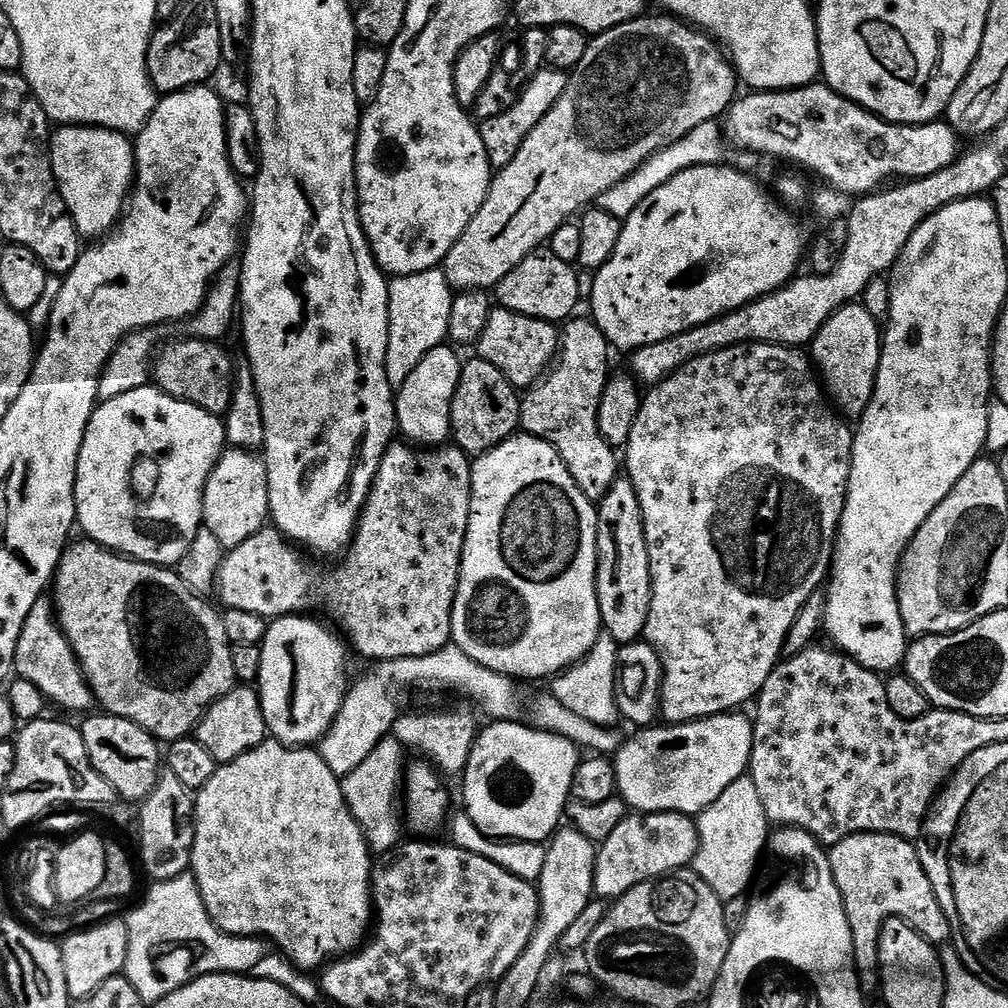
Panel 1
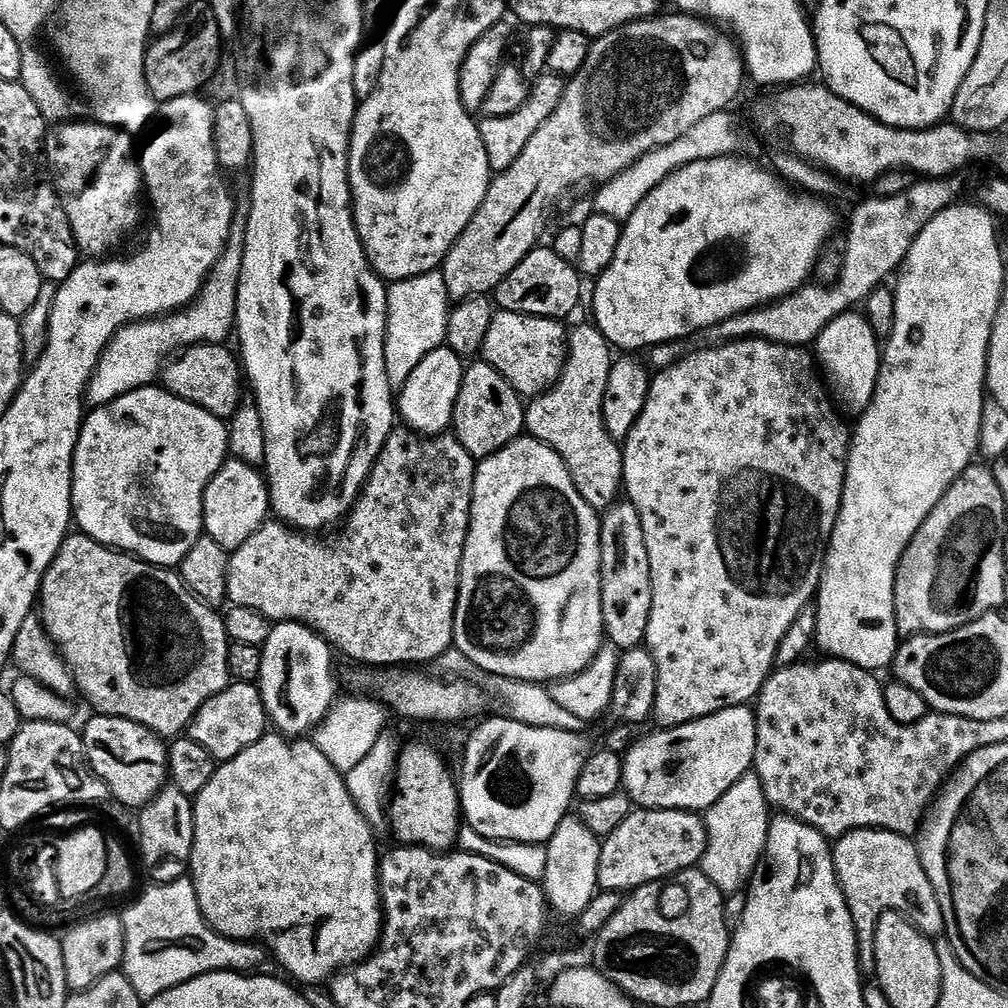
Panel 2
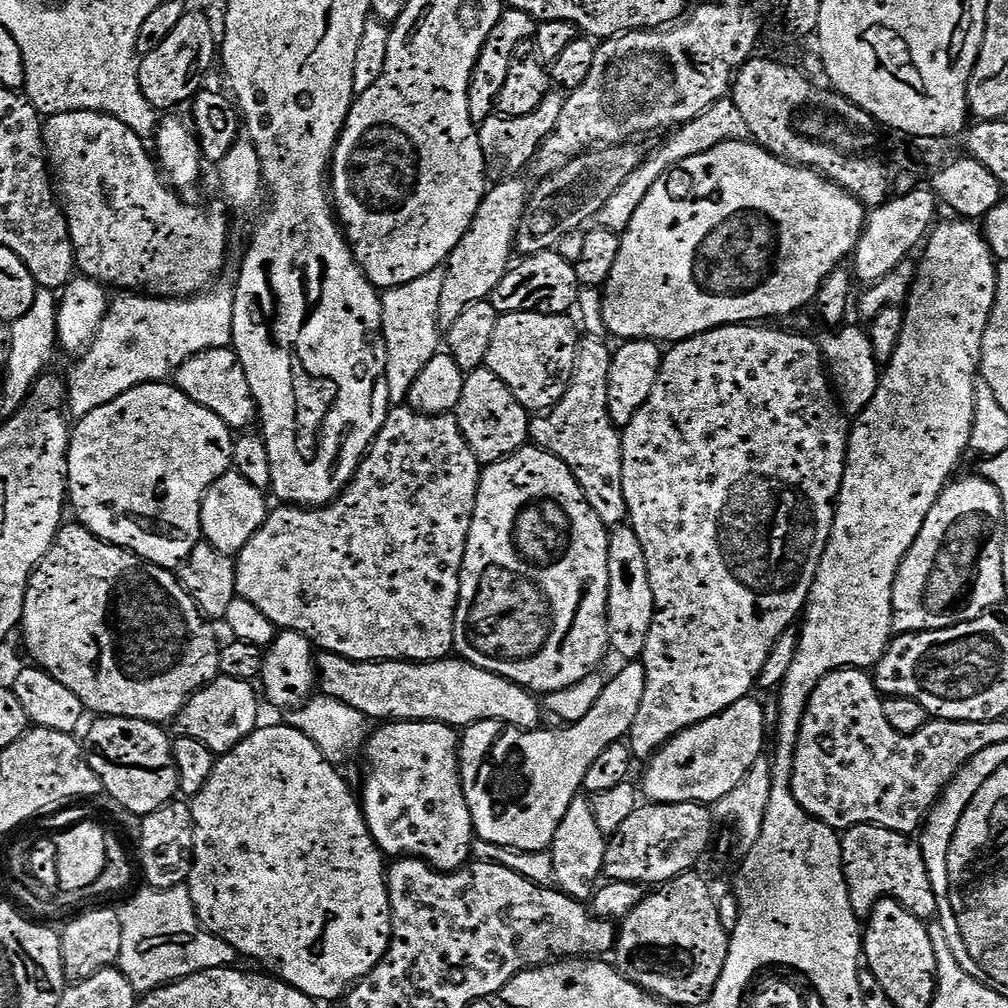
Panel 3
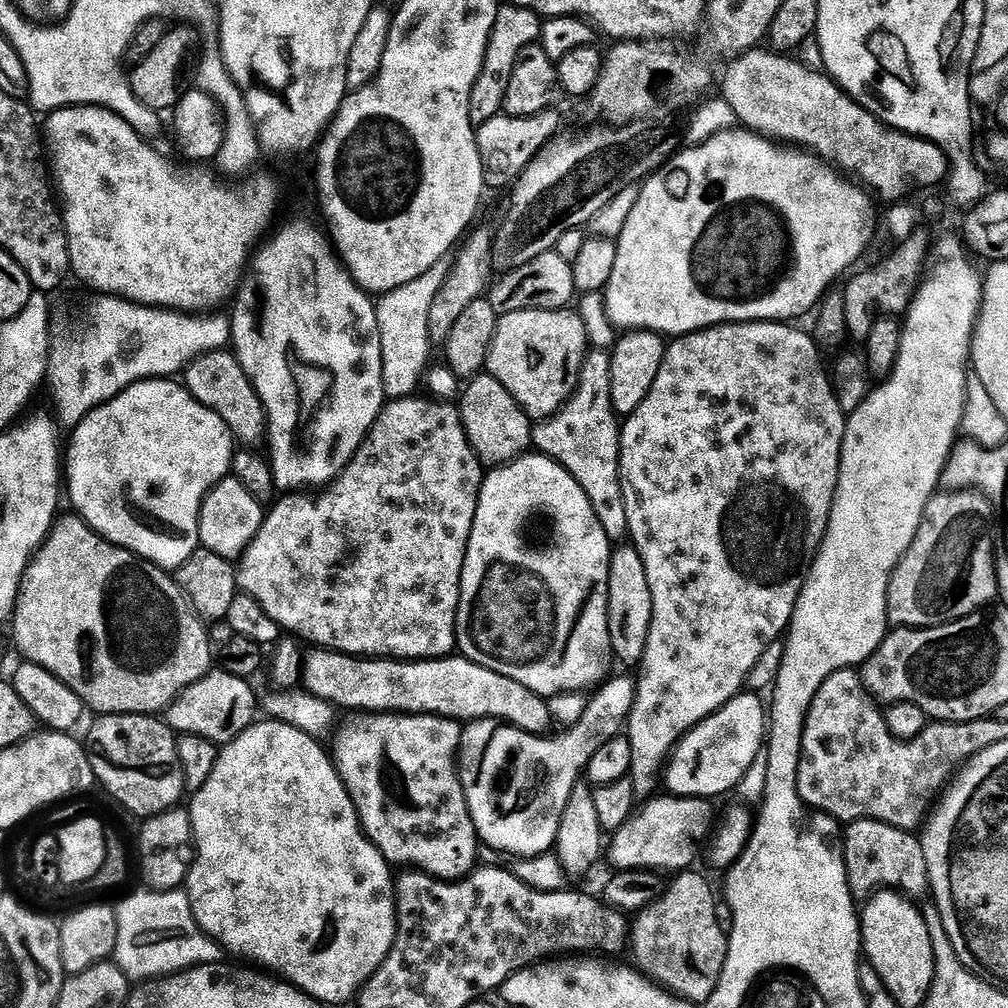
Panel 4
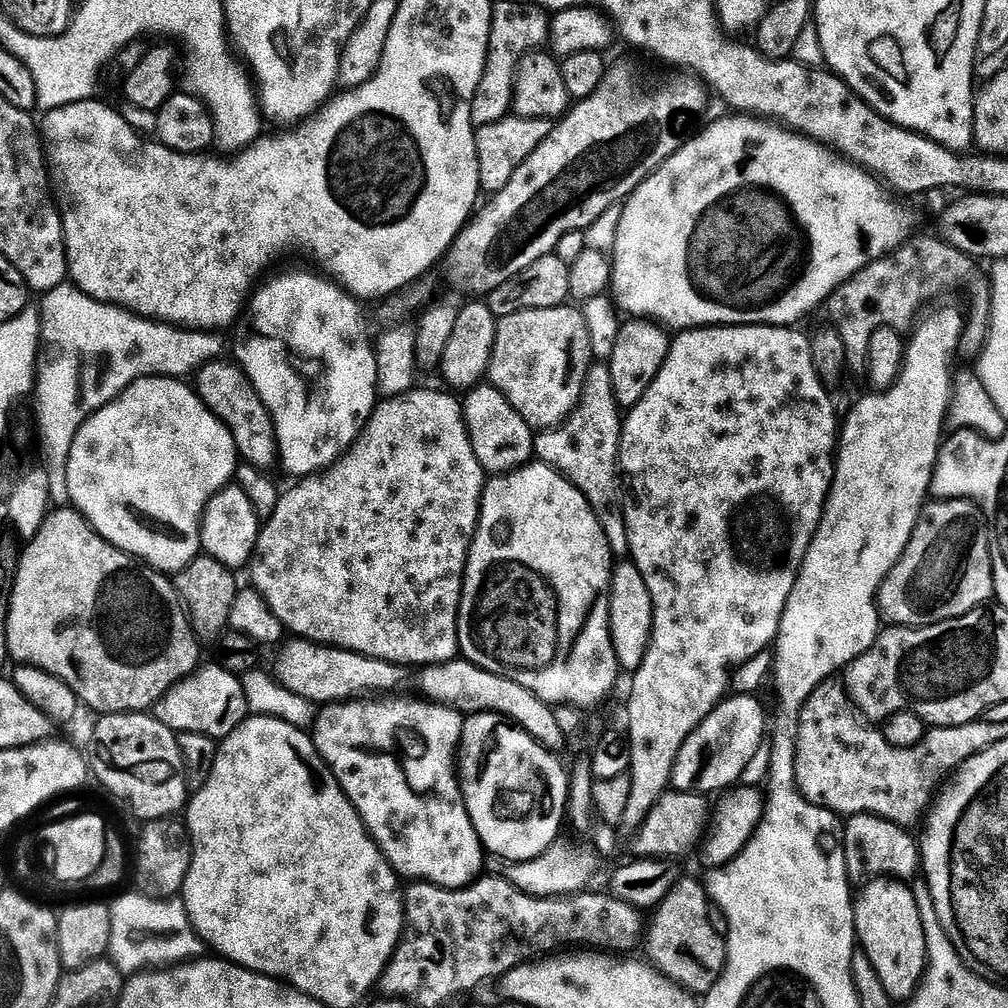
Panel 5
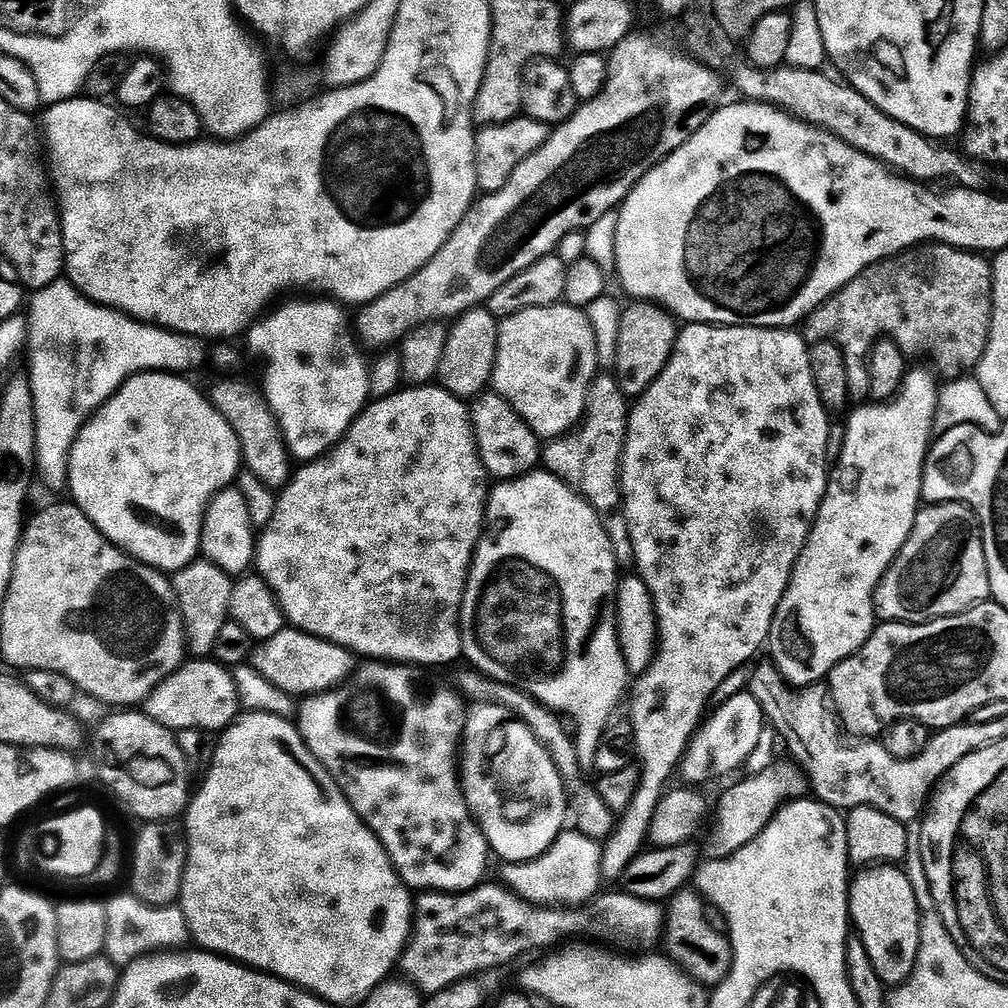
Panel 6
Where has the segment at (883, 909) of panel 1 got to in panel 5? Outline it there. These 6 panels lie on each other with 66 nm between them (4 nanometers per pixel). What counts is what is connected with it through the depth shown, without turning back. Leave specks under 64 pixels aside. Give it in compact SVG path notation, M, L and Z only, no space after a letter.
M869 812L847 817L844 824L844 857L849 881L864 882L869 878L911 881L922 861L917 837L912 837L908 832L911 831L907 827L883 820L881 816L871 816Z

